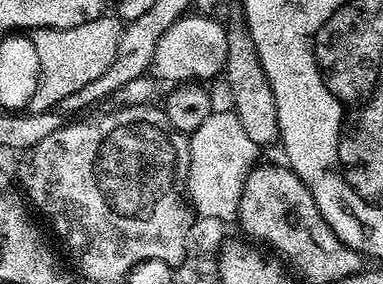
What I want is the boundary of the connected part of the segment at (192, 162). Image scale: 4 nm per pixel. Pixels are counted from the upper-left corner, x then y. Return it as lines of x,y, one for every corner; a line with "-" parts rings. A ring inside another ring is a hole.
213,110
209,118
189,136
188,175
184,191
191,208
201,217
233,218
240,206
242,187
252,166
257,164
261,146
253,143
238,121
235,110

